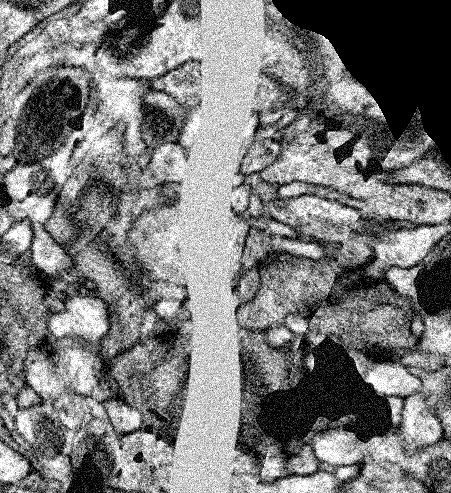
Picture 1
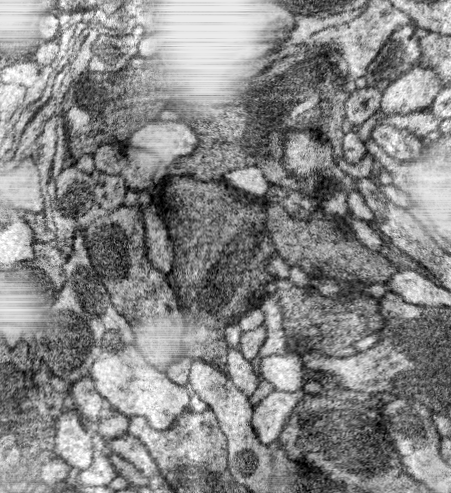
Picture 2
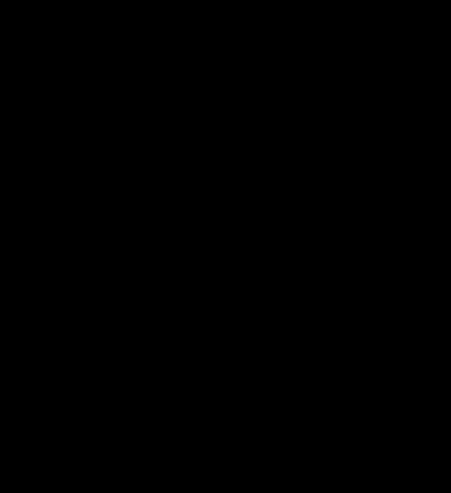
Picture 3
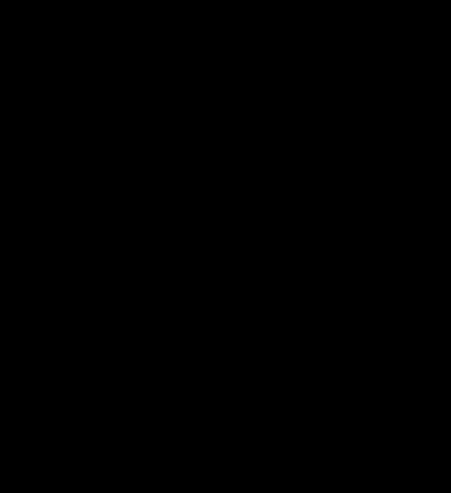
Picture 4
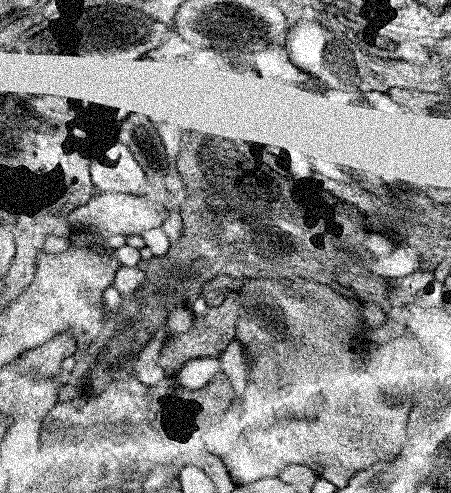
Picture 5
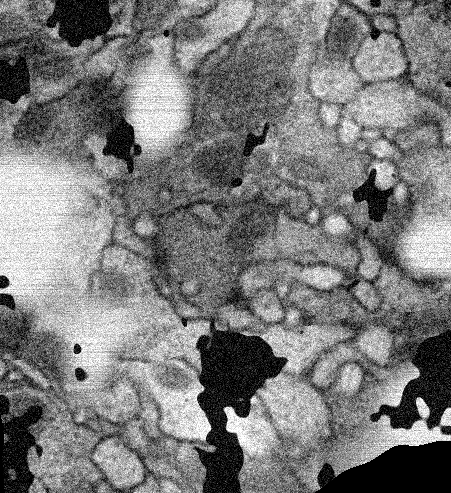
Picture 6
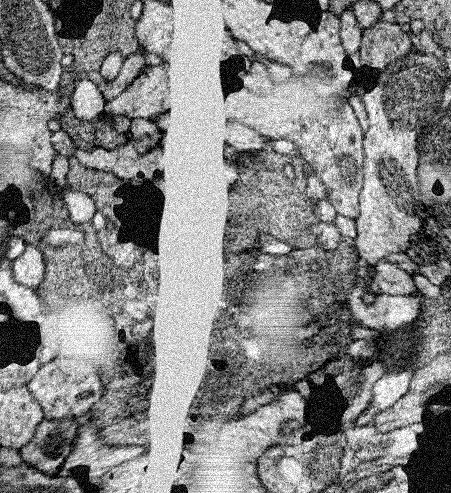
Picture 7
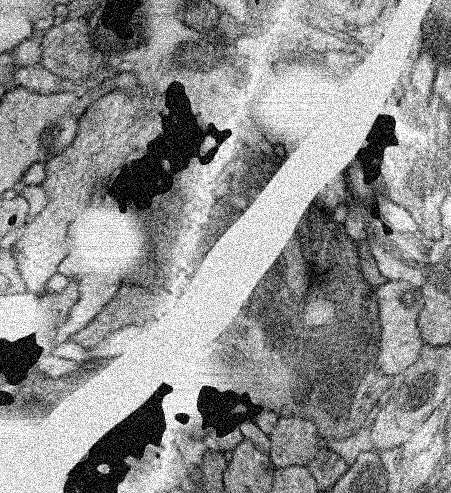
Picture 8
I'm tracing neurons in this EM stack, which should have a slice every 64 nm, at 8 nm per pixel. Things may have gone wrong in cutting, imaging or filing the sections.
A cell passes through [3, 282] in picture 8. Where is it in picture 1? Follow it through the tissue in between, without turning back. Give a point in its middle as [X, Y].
[420, 428]

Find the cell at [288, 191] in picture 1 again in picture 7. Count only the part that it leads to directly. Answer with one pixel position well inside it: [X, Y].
[29, 267]

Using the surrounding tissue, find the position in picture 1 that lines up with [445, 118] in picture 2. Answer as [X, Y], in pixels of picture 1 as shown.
[281, 117]

